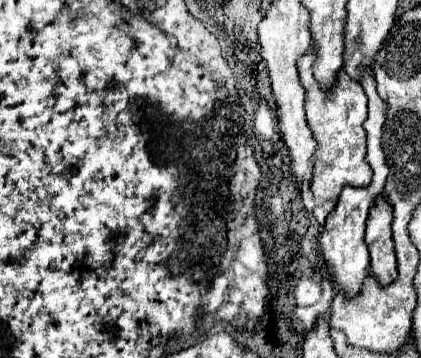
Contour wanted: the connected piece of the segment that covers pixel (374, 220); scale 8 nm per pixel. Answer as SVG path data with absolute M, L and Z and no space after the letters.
M380 194L374 202L368 226L366 226L366 244L370 250L370 264L372 274L378 278L382 286L388 286L396 280L396 256L394 256L394 242L392 242L392 206L390 202Z

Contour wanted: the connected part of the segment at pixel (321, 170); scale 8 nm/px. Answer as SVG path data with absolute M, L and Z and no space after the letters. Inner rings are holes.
M310 48L306 54L298 58L298 72L302 78L302 84L306 88L306 118L308 126L312 130L312 136L316 140L316 152L314 152L314 178L312 178L312 192L316 206L314 216L318 224L324 225L327 216L334 210L338 202L342 188L346 184L350 186L368 186L370 184L370 166L366 166L366 132L364 132L364 120L368 114L366 108L366 92L360 86L358 80L352 80L344 74L344 68L338 72L338 78L330 90L324 90L314 74L312 64L314 60L314 48Z

